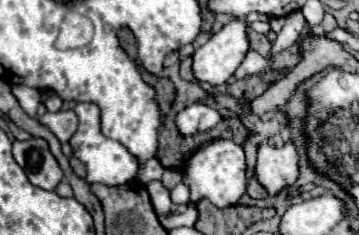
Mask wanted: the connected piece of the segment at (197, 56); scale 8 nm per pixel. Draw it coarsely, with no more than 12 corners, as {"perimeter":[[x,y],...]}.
{"perimeter":[[242,18],[194,52],[192,74],[214,88],[250,50]]}

